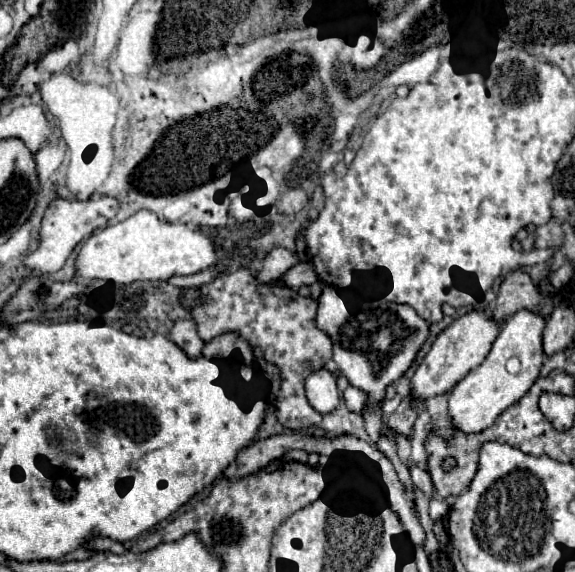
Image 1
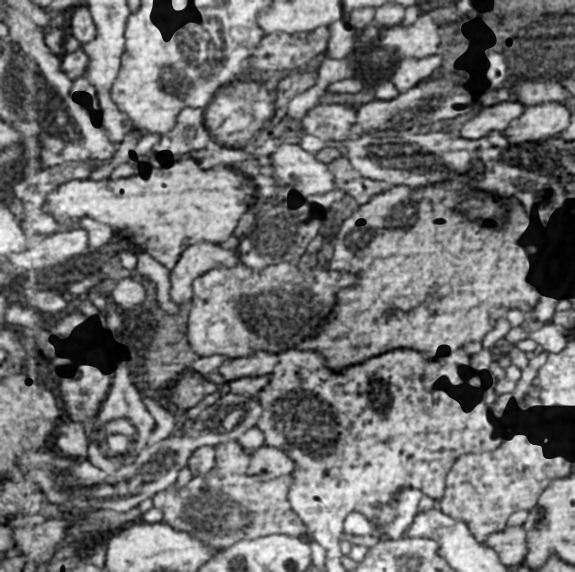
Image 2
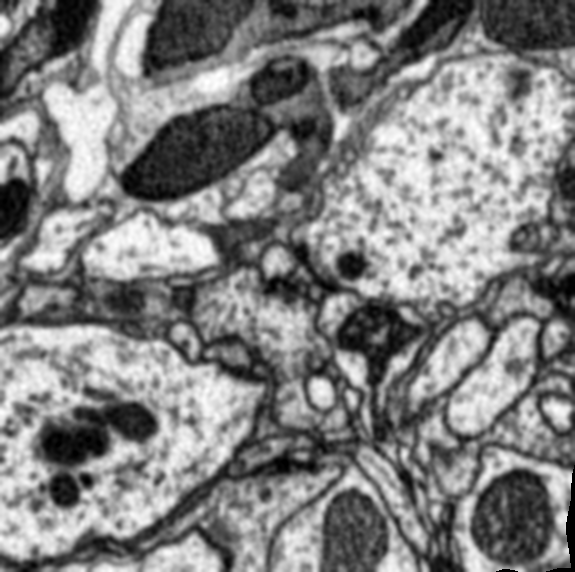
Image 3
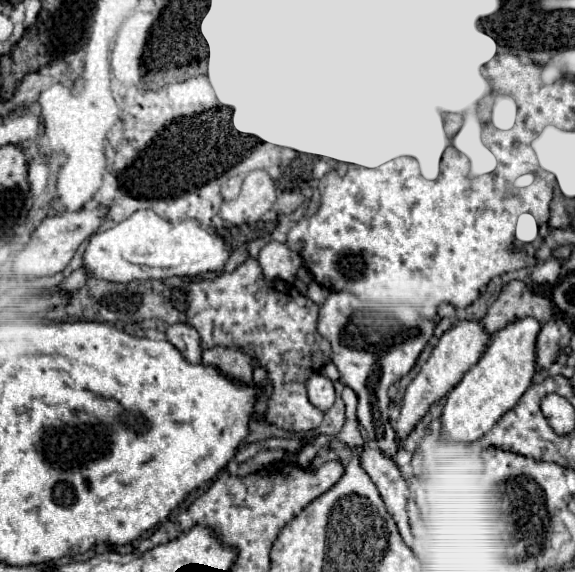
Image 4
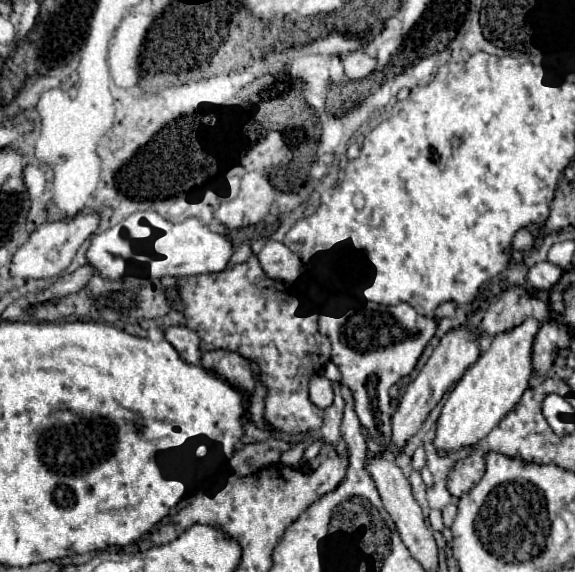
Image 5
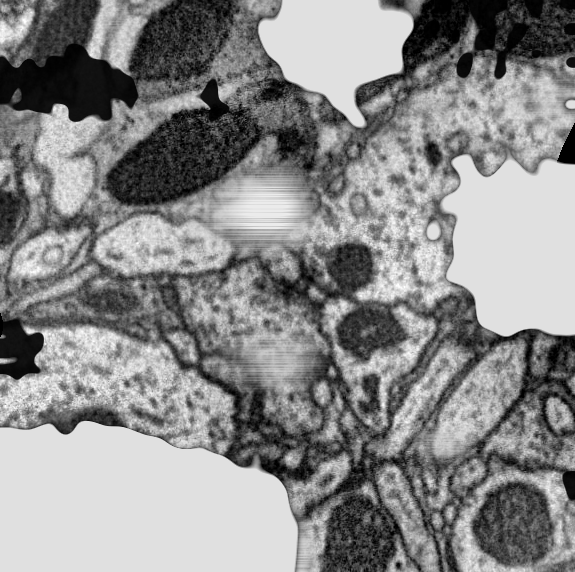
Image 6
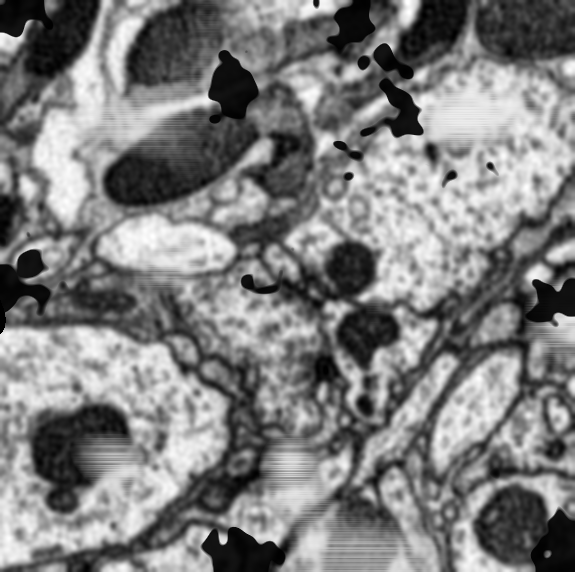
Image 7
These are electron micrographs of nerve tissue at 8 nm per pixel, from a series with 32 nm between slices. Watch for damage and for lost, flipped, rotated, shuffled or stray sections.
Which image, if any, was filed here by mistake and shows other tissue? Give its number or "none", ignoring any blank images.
2

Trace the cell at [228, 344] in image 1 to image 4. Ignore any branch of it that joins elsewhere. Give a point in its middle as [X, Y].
[235, 363]

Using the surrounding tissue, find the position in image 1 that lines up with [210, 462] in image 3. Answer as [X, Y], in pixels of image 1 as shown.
[210, 462]

